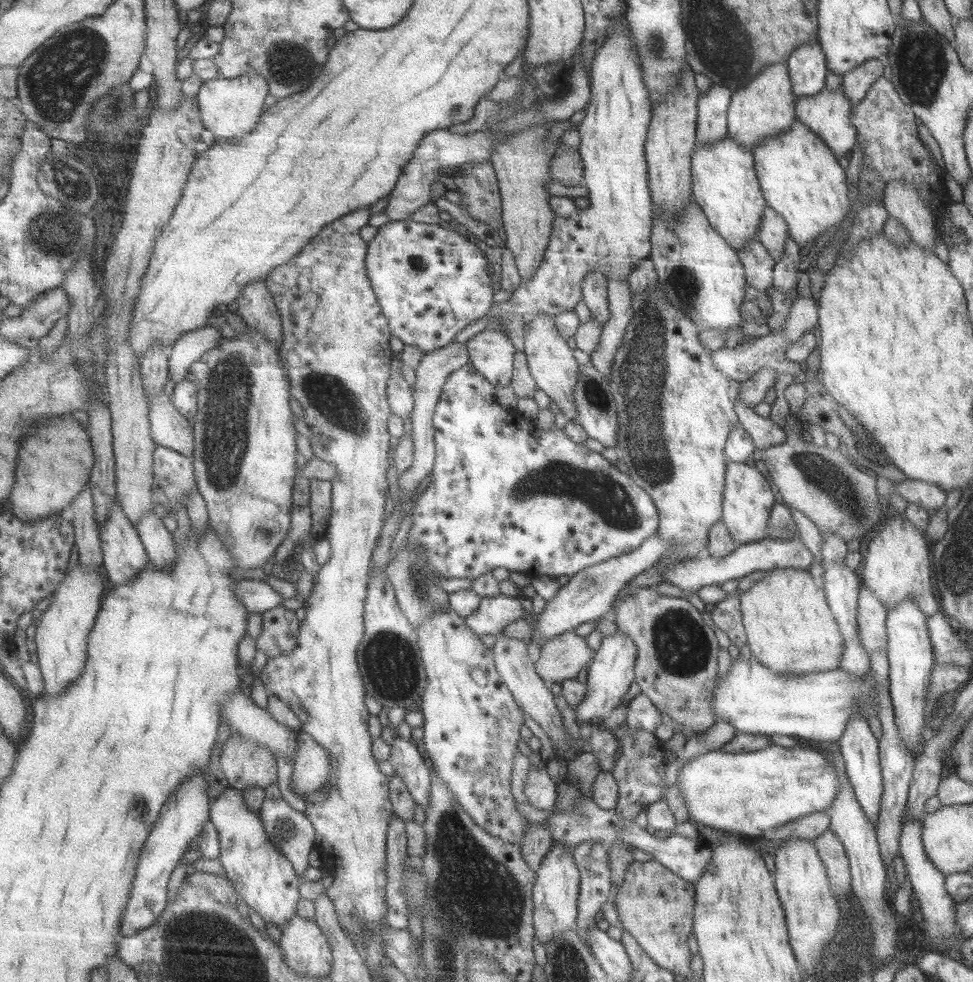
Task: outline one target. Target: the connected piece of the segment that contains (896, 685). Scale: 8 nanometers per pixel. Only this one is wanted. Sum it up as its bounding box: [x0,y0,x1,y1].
[887,600,935,757]

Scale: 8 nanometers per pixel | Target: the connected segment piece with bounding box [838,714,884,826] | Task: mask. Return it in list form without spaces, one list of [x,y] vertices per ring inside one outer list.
[[[857,714],[855,718],[847,723],[846,731],[844,731],[838,743],[840,746],[839,751],[844,759],[846,775],[850,779],[850,785],[852,785],[854,793],[856,793],[856,801],[858,801],[858,805],[864,810],[866,818],[870,820],[872,825],[876,826],[884,791],[879,757],[879,740],[871,731],[868,720]]]

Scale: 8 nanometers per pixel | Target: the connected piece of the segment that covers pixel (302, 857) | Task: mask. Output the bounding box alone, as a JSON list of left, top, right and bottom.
[261,799,318,877]

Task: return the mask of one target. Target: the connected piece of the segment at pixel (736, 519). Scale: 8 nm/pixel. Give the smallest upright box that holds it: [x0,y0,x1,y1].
[723,461,776,544]

